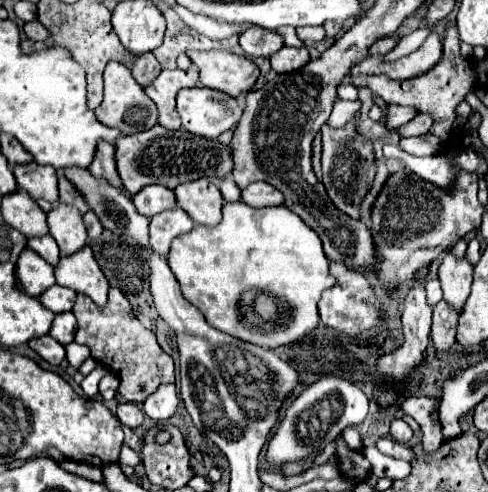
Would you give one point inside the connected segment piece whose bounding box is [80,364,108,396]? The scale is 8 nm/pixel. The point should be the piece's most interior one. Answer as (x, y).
(90, 384)

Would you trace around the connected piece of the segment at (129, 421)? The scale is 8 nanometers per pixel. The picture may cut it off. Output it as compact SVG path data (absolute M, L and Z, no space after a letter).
M120 402L120 404L118 404L118 410L116 410L116 416L118 416L118 420L120 420L122 424L126 424L126 426L130 426L130 428L140 426L142 420L144 420L142 410L140 410L136 404L132 404L132 402Z

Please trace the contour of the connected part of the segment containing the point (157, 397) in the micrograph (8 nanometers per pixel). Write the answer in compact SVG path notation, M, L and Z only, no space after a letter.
M164 384L144 402L144 412L154 422L166 422L176 412L176 406L178 406L178 396L174 384Z

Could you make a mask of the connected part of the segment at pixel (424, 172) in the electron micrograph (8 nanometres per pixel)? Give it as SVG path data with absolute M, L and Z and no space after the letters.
M384 144L384 156L386 158L394 158L400 160L406 170L416 172L420 178L432 182L434 186L440 188L448 188L454 182L454 170L448 162L446 156L436 154L436 156L428 156L428 158L418 158L412 154L406 154L402 148L392 146L392 144Z

